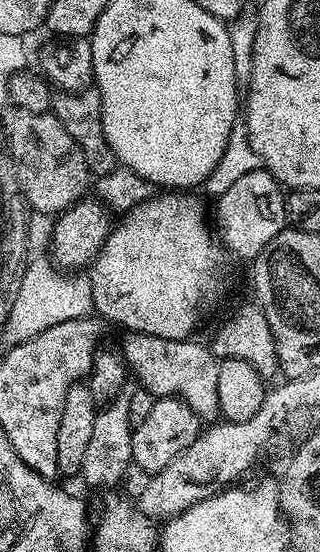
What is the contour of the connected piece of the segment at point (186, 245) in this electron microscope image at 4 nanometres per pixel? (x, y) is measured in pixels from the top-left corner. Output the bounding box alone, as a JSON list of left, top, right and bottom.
[88,191,228,339]

